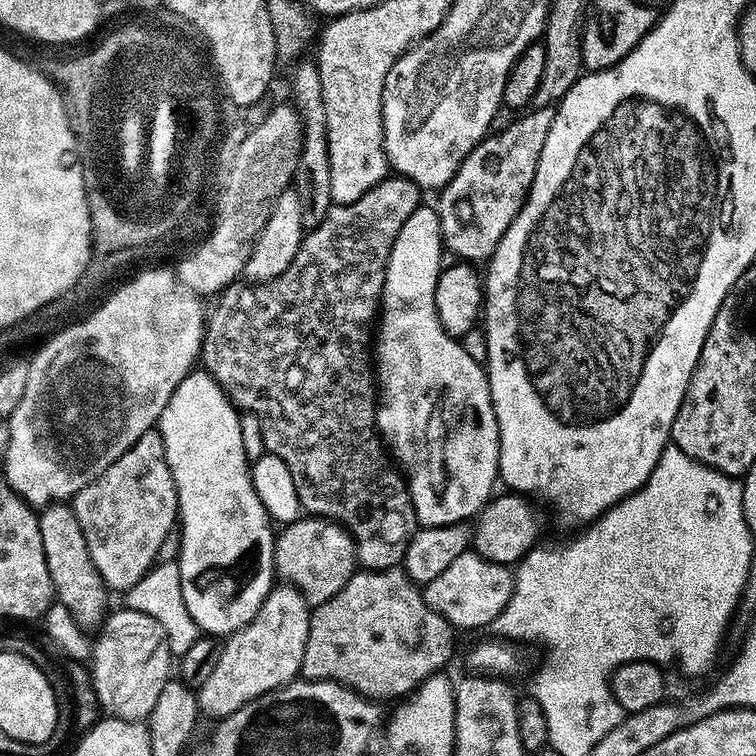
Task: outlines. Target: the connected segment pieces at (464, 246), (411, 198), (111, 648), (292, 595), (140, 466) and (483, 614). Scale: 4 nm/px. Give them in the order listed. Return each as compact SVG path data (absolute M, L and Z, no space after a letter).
M533 107L517 116L520 117L513 124L506 125L501 132L493 131L485 136L477 144L476 149L462 161L452 181L446 187L439 189L440 239L443 247L447 251L449 248L456 255L453 257L461 261L487 262L491 260L498 242L502 242L502 234L510 230L514 218L528 199L528 192L534 182L534 174L538 170L538 158L542 158L542 146L546 146L546 134L550 134L550 126L556 117L556 108Z
M389 174L379 180L358 202L349 204L333 203L332 209L322 218L317 228L311 229L300 243L298 254L294 254L294 262L278 274L278 278L267 280L261 284L251 282L233 282L219 293L215 301L216 309L211 309L204 329L204 344L200 347L203 371L209 372L218 382L218 386L228 396L228 401L241 413L252 413L261 423L262 442L264 451L269 456L282 458L294 478L294 486L298 490L301 509L307 515L318 516L331 520L345 528L356 541L356 562L361 569L370 572L381 572L387 568L395 568L404 559L404 551L410 537L416 533L418 521L416 511L412 505L412 495L408 492L407 479L402 475L401 469L394 463L389 449L386 447L380 429L376 426L376 405L378 403L378 380L374 375L374 356L370 351L373 343L374 321L380 311L380 301L384 295L384 279L388 269L388 259L394 250L394 242L406 223L406 218L414 214L414 210L421 207L422 189L410 178L399 174Z
M121 607L121 612L113 611L105 619L94 643L90 648L90 665L92 664L92 688L96 691L96 700L105 708L109 717L117 720L147 721L150 710L154 710L154 701L162 686L174 672L174 655L171 644L163 629L150 614L140 613L127 607Z
M281 583L279 586L273 587L268 597L262 602L256 617L246 627L239 628L237 632L231 633L223 641L214 674L210 674L210 678L206 678L204 685L198 689L201 713L205 717L226 717L233 714L243 704L259 701L260 696L266 695L268 691L283 688L288 681L297 679L300 676L302 654L306 650L309 630L310 606L304 600L304 596L290 584Z
M153 430L142 434L122 458L118 458L98 478L94 478L71 501L76 511L78 526L82 526L82 534L86 534L86 550L90 550L90 558L104 580L104 587L109 590L127 590L135 586L157 563L162 546L173 535L178 524L176 506L176 487L170 474L170 466L166 462L166 450L159 431Z
M475 550L462 553L434 582L423 585L424 601L442 618L446 618L453 629L487 629L502 614L506 602L510 602L514 587L514 572L509 565L495 564L482 558Z

